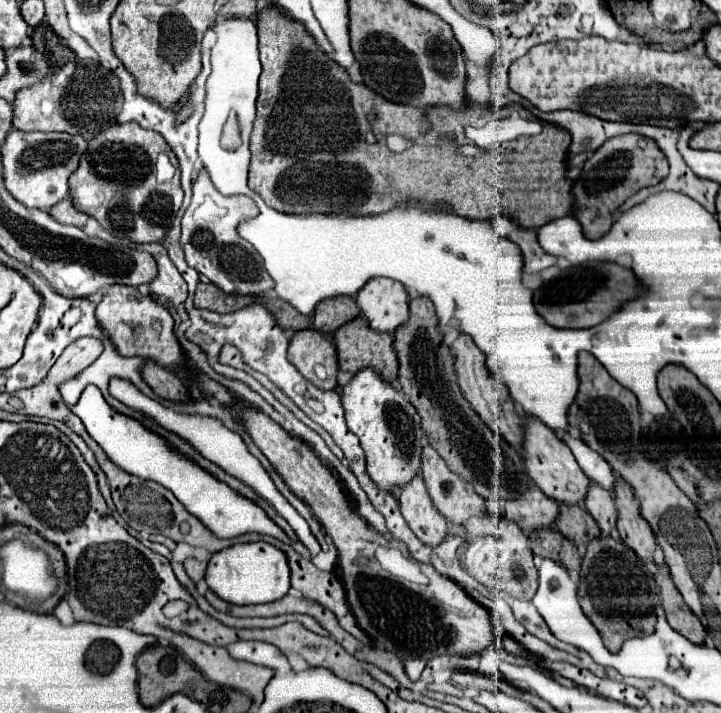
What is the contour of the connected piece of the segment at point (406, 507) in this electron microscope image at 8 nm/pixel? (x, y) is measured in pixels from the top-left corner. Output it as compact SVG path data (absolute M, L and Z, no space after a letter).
M415 476L405 488L401 488L399 506L405 522L423 544L437 546L445 540L447 522L441 518L437 508L433 508L421 476Z

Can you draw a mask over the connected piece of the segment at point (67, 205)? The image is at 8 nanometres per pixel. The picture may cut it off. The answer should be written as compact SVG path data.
M61 200L59 204L55 204L51 210L49 210L49 214L57 220L57 222L61 222L61 224L71 224L71 226L83 226L85 222L87 222L87 214L83 214L83 212L79 212L79 210L75 210L73 208L73 204L71 204L71 200Z

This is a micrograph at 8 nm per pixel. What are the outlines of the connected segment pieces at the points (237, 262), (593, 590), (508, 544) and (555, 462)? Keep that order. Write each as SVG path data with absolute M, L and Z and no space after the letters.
M201 170L199 180L193 184L191 206L187 208L181 220L181 238L179 244L185 252L185 260L199 274L207 276L213 284L217 284L227 294L241 296L259 296L273 288L271 276L265 272L261 256L251 248L247 240L241 240L237 234L237 226L243 220L251 220L257 216L259 208L249 196L223 196L213 188L207 172Z
M601 536L589 542L581 568L579 602L585 616L599 630L605 646L611 652L619 652L627 638L653 634L657 616L655 610L661 604L659 590L649 568L629 550L625 544L615 542L611 536Z
M471 518L465 522L465 530L467 530L467 540L459 552L463 568L489 590L503 590L517 600L531 600L537 592L537 568L533 564L529 538L521 532L521 528L505 518Z
M529 418L527 426L525 426L523 452L525 452L527 474L543 490L543 494L547 494L549 498L553 498L557 502L563 502L567 506L575 506L575 504L585 500L591 480L579 468L579 464L577 464L575 456L571 454L569 446L563 440L559 440L559 436L551 428L545 428L545 424L539 422L537 418Z

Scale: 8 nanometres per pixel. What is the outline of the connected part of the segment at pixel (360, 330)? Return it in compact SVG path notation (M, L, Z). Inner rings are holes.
M359 316L359 318L351 320L349 324L341 326L339 330L335 330L333 338L335 338L337 354L339 354L339 368L343 372L355 374L361 368L373 368L387 384L395 384L395 380L397 380L397 352L393 352L393 336L391 334L377 332L377 330L369 328L367 320L363 316Z

